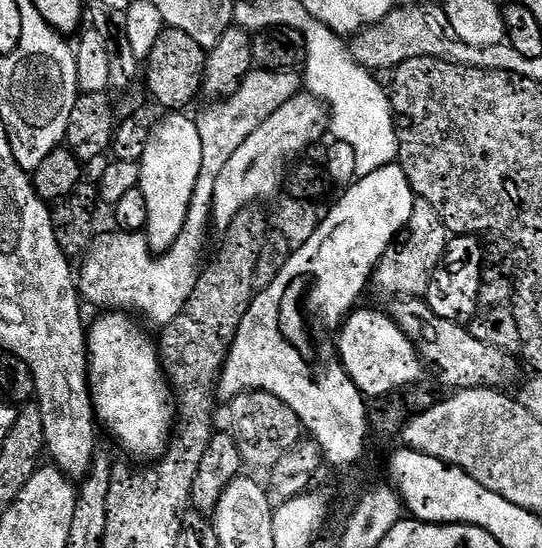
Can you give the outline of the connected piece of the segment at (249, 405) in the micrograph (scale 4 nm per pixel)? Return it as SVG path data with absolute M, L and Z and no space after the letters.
M247 392L229 402L231 408L230 432L240 451L240 459L247 469L270 471L286 452L301 440L305 430L296 414L273 393Z

